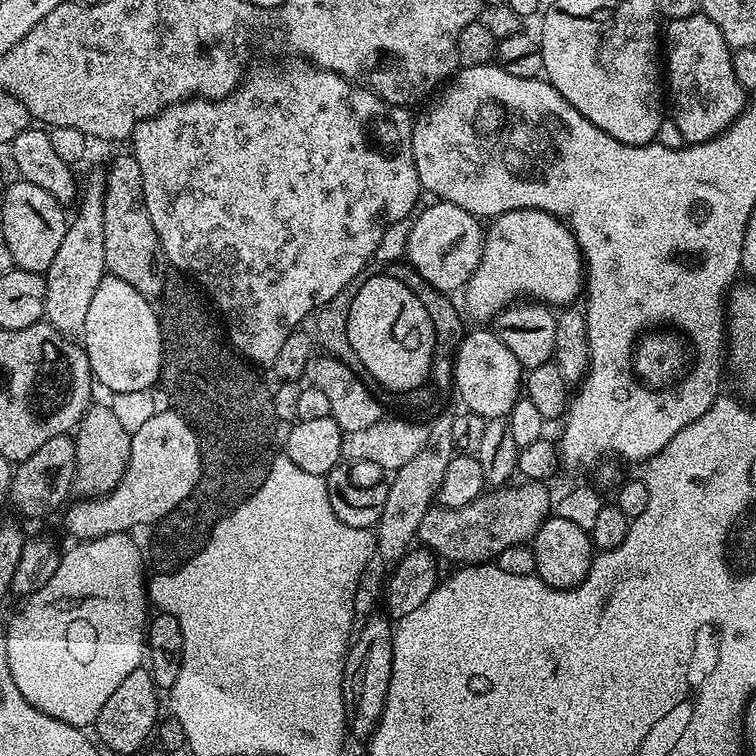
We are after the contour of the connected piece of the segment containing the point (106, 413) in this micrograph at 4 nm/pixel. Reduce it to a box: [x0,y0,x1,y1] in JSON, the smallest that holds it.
[72,402,132,498]

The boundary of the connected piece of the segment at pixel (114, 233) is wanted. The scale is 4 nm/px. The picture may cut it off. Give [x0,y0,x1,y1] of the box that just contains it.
[104,154,166,298]

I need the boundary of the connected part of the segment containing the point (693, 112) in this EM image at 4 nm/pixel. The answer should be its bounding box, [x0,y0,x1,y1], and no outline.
[666,14,746,144]

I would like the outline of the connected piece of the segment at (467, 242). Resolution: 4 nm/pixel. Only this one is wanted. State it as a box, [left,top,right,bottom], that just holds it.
[407,200,485,293]

